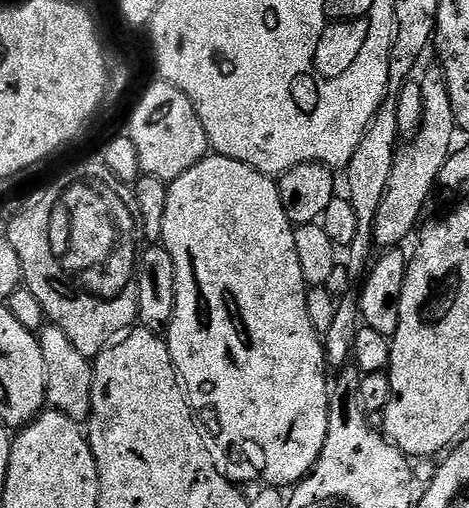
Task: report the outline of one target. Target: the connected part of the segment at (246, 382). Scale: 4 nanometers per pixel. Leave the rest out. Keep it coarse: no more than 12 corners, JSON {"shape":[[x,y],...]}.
{"shape":[[277,182],[169,184],[164,338],[216,469],[290,489],[328,437]]}

